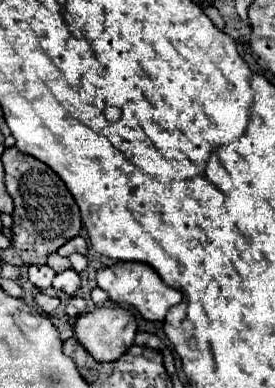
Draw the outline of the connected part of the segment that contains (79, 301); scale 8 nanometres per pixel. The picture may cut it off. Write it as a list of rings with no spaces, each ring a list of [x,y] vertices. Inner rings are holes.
[[[71,296],[65,310],[67,310],[67,314],[71,316],[71,322],[73,322],[81,312],[85,312],[85,300],[81,296]]]

